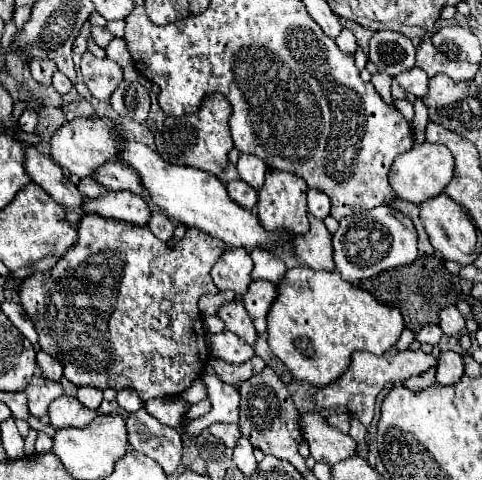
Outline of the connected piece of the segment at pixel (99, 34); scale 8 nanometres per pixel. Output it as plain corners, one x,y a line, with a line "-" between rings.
94,26
94,28
90,30
90,34
92,34
94,42
96,42
100,48
106,48
106,46
110,44
110,40
114,38
106,28
98,28
98,26

